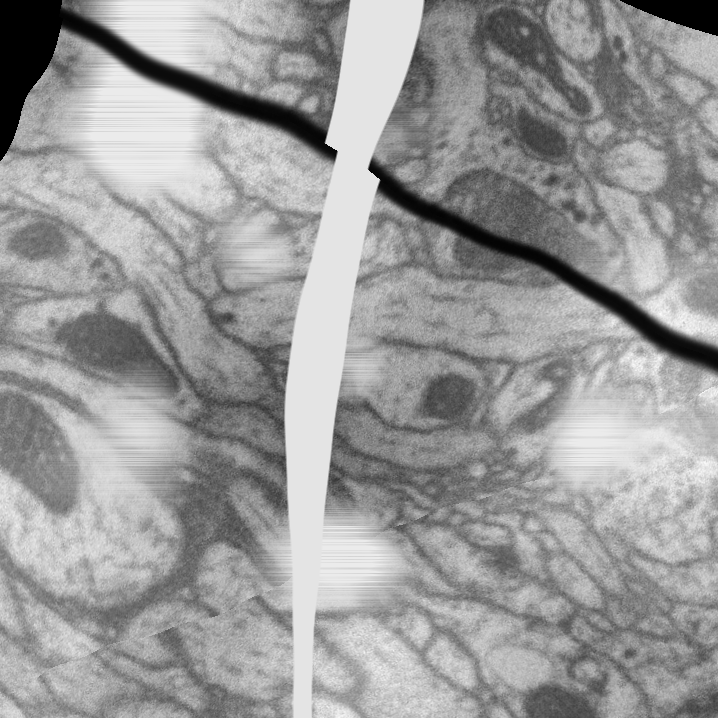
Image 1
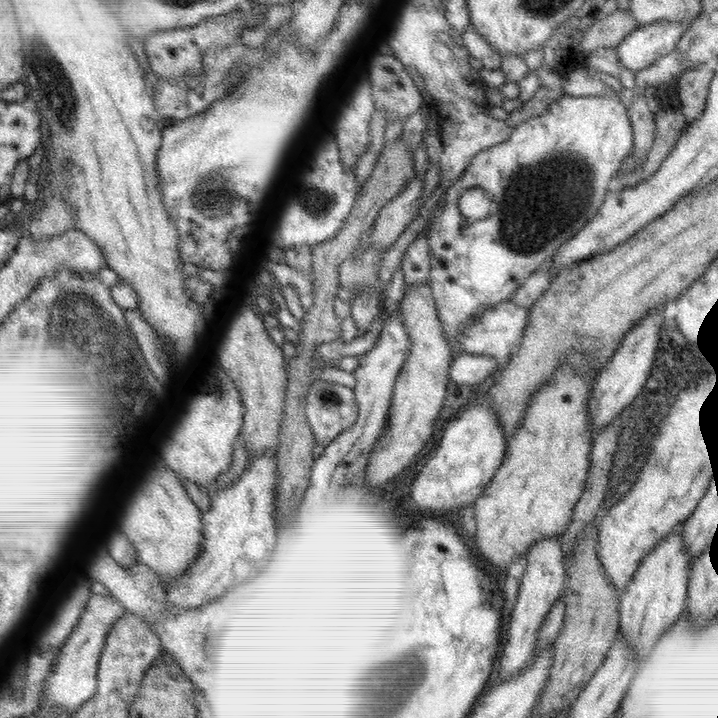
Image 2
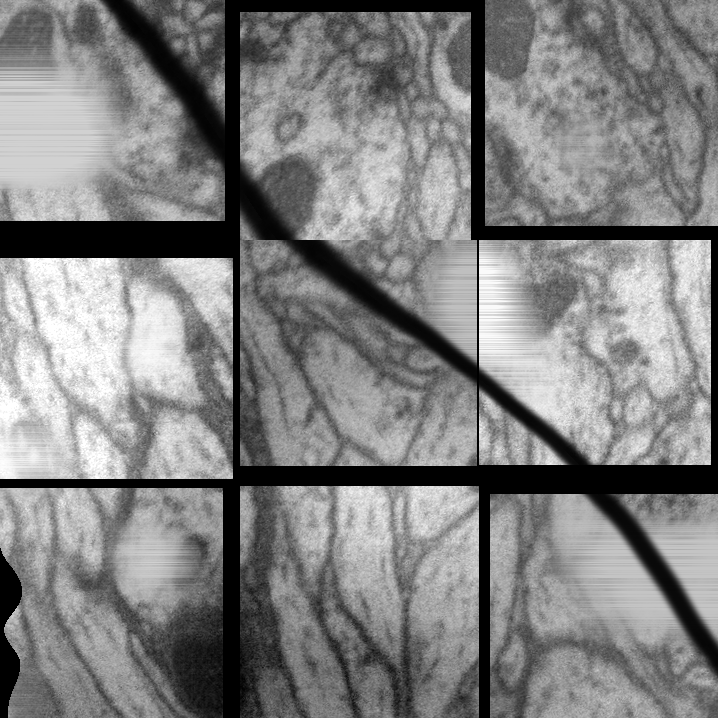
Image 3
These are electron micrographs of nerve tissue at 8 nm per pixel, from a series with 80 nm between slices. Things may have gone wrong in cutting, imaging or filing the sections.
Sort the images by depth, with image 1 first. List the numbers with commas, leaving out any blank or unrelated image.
1, 2, 3

